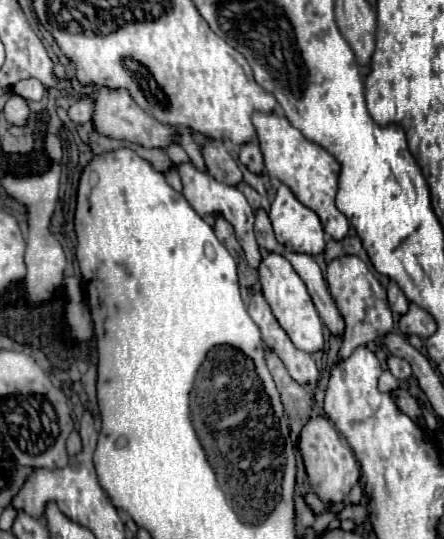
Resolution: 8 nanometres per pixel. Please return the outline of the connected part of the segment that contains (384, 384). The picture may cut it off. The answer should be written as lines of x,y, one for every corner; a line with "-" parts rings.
385,370
385,372
379,376
379,390
381,390
381,392
391,392
391,390
401,388
401,386
403,386
403,382
397,380
389,370

